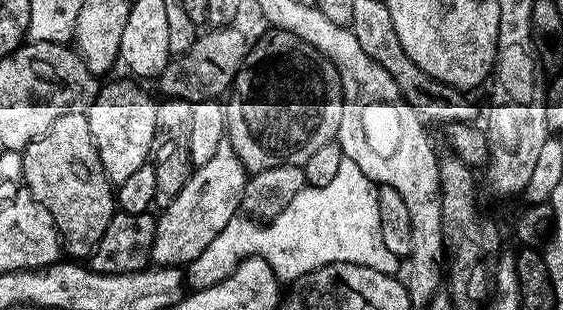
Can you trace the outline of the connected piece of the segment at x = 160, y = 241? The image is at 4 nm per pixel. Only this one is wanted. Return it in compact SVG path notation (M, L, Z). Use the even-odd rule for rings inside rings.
M230 143L217 146L217 154L213 154L209 162L198 165L192 171L189 182L181 188L181 194L177 194L177 198L173 198L173 202L158 213L152 261L165 268L178 268L196 260L201 250L205 250L205 246L213 242L213 238L217 238L217 234L221 234L231 220L236 219L248 179L249 173Z

